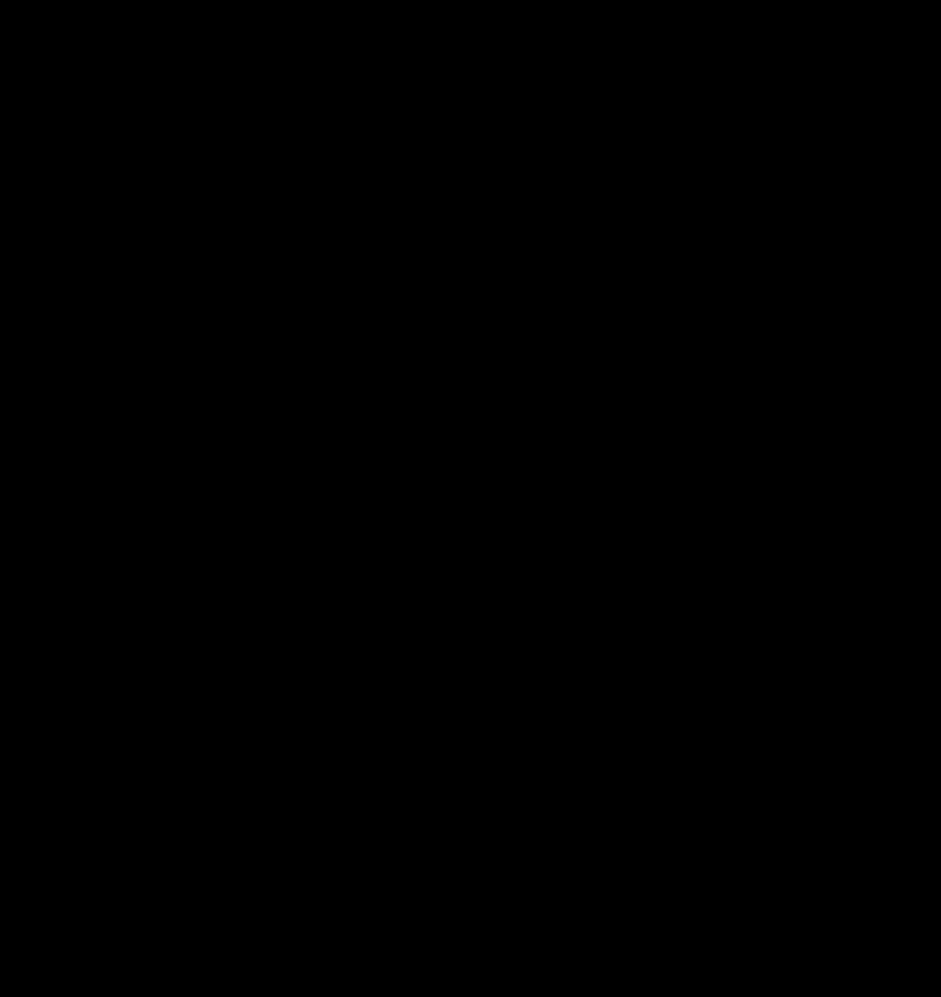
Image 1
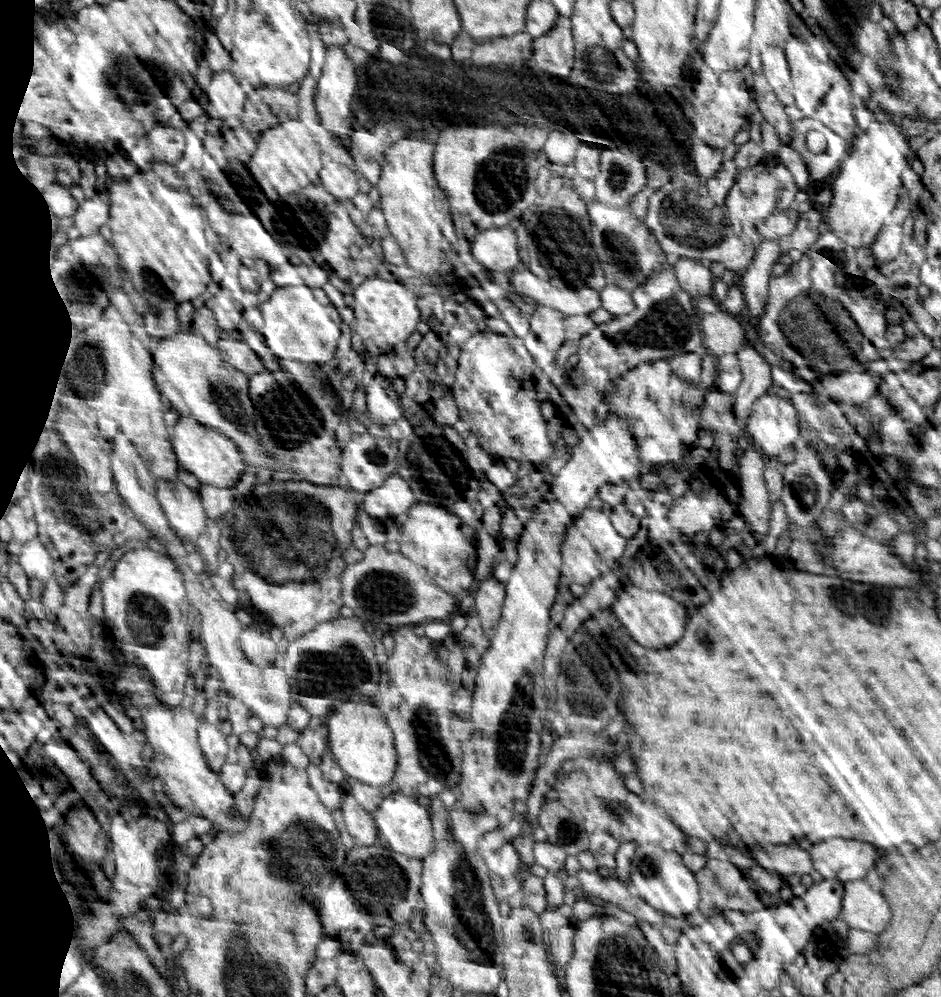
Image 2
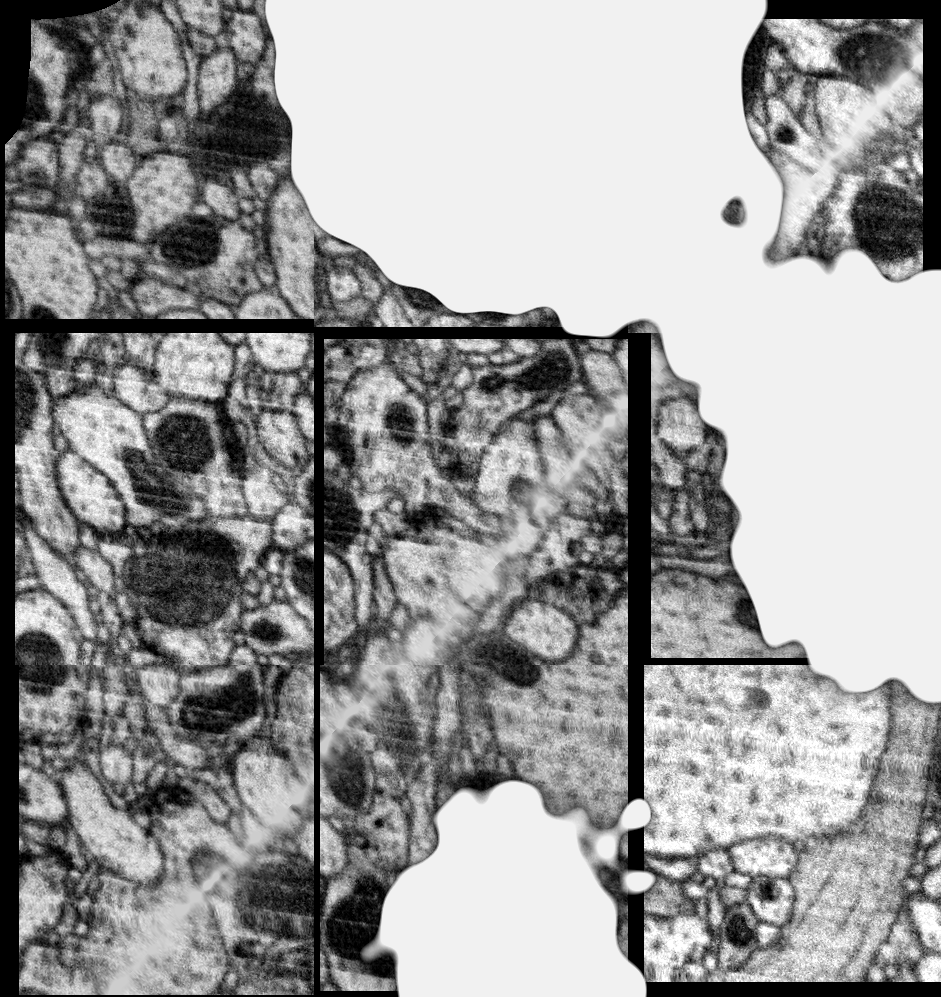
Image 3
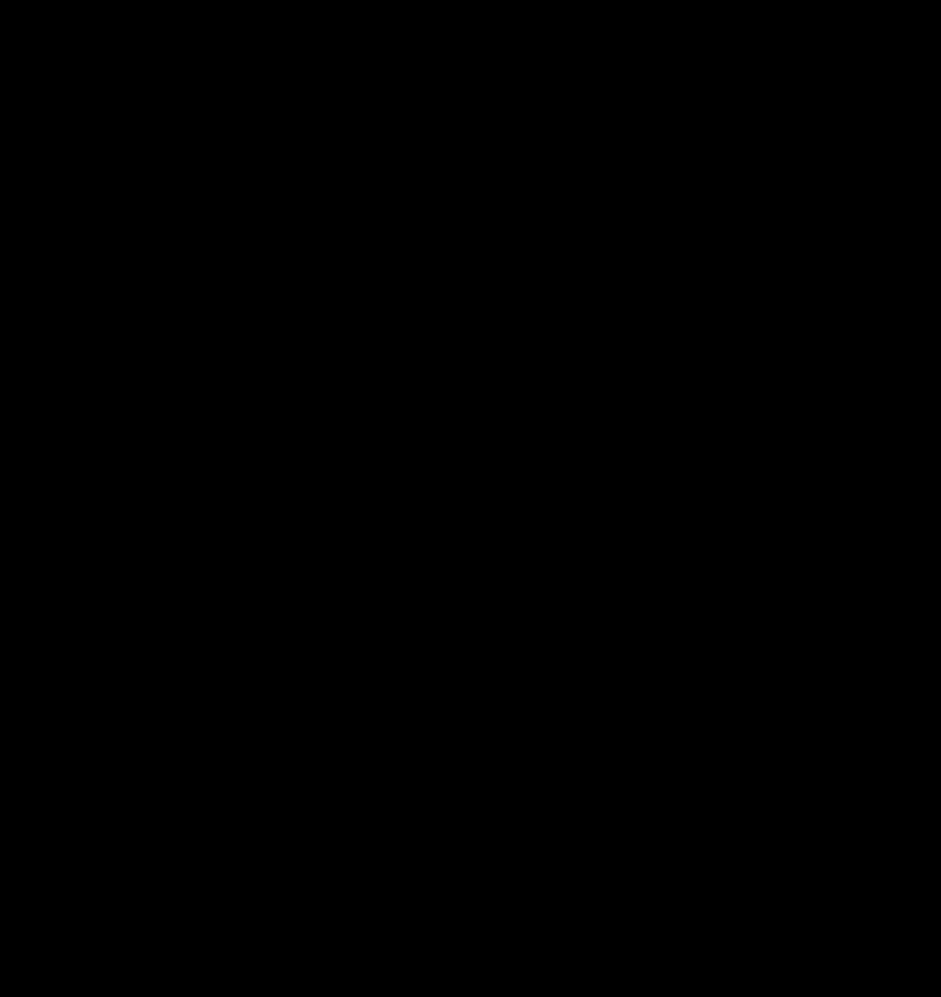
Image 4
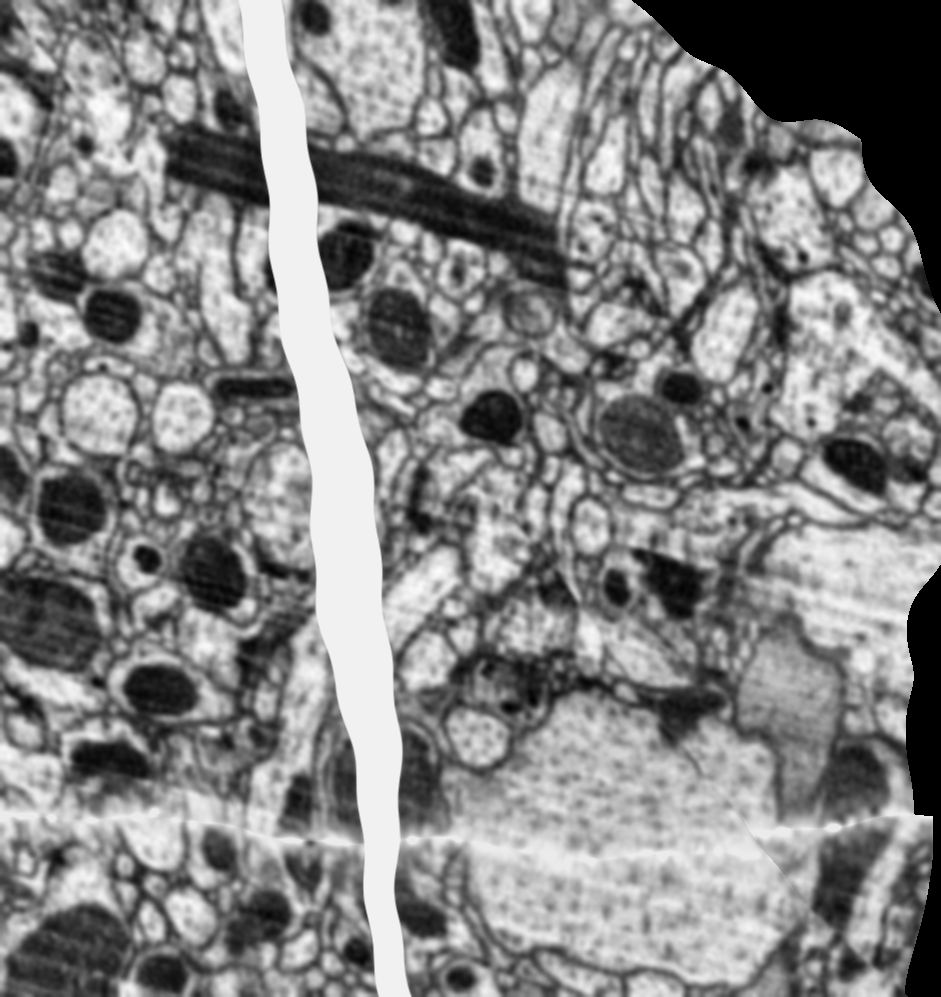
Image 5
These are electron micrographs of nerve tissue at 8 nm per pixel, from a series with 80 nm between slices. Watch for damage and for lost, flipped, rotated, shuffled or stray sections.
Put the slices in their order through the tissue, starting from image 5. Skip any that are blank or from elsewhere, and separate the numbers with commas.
5, 2, 3

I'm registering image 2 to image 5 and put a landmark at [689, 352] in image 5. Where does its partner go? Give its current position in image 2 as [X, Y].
[830, 225]

